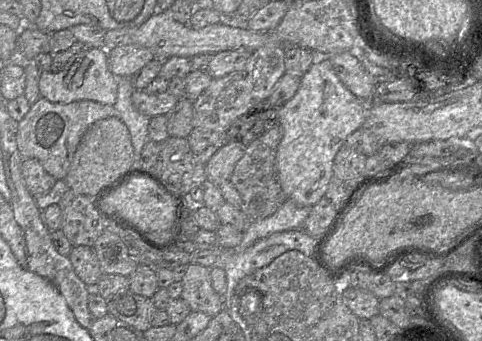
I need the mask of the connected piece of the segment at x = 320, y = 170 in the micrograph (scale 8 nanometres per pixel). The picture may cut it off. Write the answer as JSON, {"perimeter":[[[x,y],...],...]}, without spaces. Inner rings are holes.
{"perimeter":[[[318,57],[301,77],[296,94],[278,108],[282,138],[275,165],[285,199],[312,207],[326,193],[333,178],[333,161],[346,138],[363,126],[367,105],[339,79],[329,57]]]}

